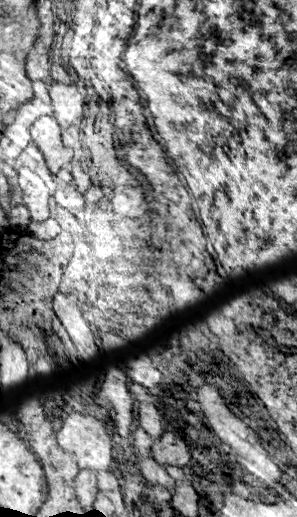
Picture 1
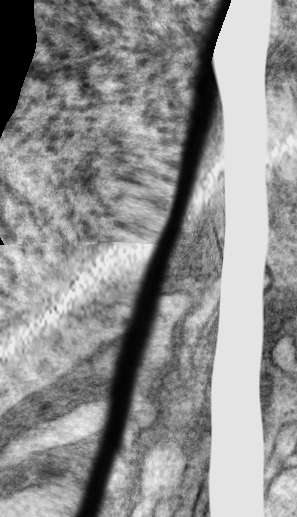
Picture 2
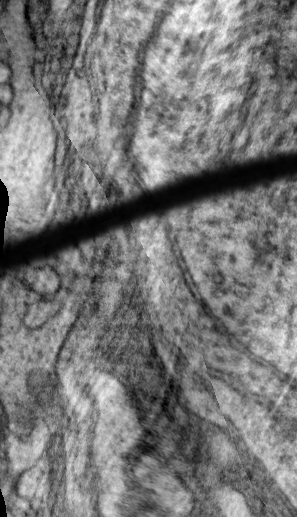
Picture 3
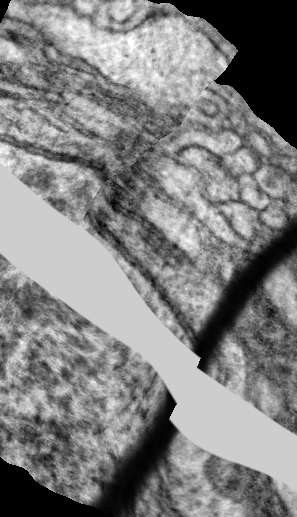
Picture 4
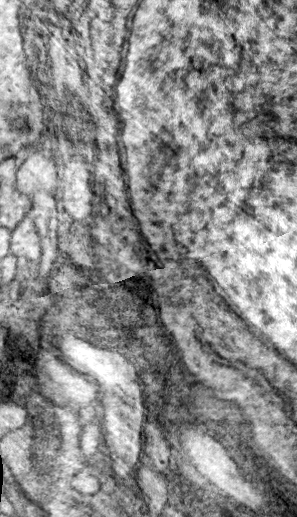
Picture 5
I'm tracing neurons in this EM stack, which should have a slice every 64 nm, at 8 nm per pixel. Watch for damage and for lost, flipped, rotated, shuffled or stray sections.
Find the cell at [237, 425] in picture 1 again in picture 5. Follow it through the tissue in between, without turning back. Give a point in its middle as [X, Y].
[210, 457]

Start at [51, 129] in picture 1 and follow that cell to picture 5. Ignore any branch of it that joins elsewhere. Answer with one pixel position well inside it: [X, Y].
[11, 207]

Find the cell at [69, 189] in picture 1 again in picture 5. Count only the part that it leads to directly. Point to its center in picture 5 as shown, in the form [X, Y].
[24, 241]

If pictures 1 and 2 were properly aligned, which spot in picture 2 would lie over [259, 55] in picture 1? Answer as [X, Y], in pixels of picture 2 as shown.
[139, 19]

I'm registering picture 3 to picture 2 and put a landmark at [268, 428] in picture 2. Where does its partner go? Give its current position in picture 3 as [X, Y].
[52, 513]

